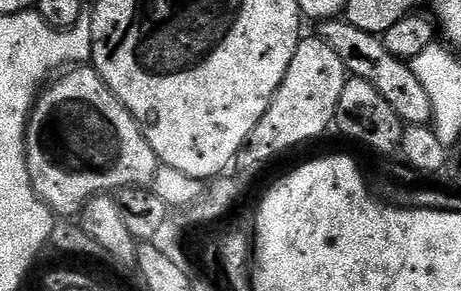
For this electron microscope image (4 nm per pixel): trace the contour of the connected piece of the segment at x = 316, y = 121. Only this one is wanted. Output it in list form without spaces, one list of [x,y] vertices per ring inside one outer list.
[[[320,37],[306,38],[299,38],[296,53],[292,53],[292,65],[288,65],[288,73],[284,73],[284,81],[280,81],[264,117],[260,117],[256,129],[252,129],[250,140],[239,151],[236,160],[239,168],[262,167],[269,159],[309,139],[320,138],[335,122],[340,93],[344,93],[348,78],[346,66],[340,57],[336,57],[336,49],[332,49],[332,45]]]

